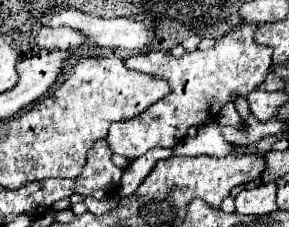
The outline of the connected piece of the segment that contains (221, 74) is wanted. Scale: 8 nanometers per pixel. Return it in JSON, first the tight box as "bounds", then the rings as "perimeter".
{"bounds":[106,23,273,159],"perimeter":[[[241,23],[237,31],[229,33],[229,37],[219,39],[213,49],[207,51],[197,49],[183,57],[173,57],[165,49],[147,49],[125,59],[125,65],[129,69],[169,81],[171,93],[147,109],[147,117],[113,123],[106,137],[109,149],[127,159],[137,159],[153,147],[175,147],[187,137],[189,127],[207,123],[211,117],[215,119],[223,103],[233,101],[239,95],[247,95],[257,85],[261,85],[271,65],[273,49],[257,45],[253,41],[255,31],[257,25]]]}

